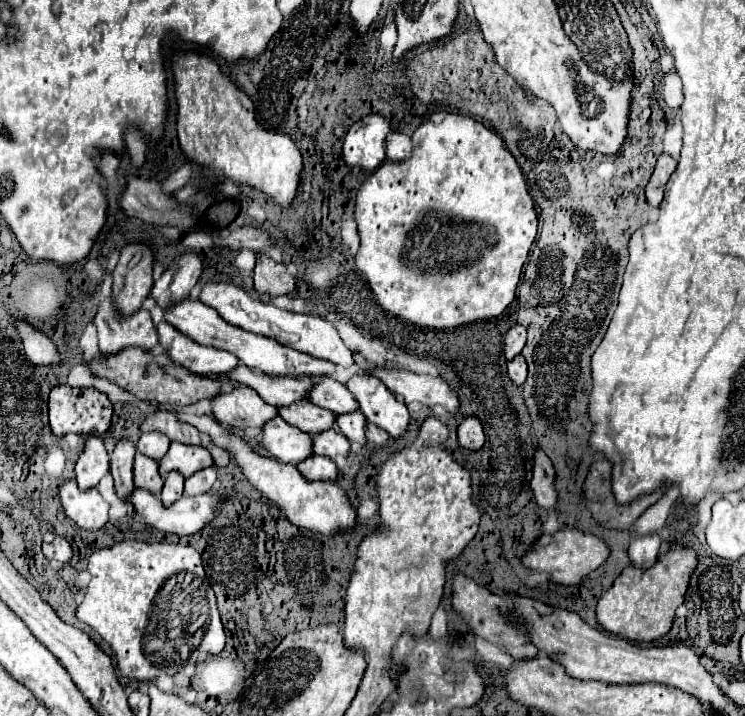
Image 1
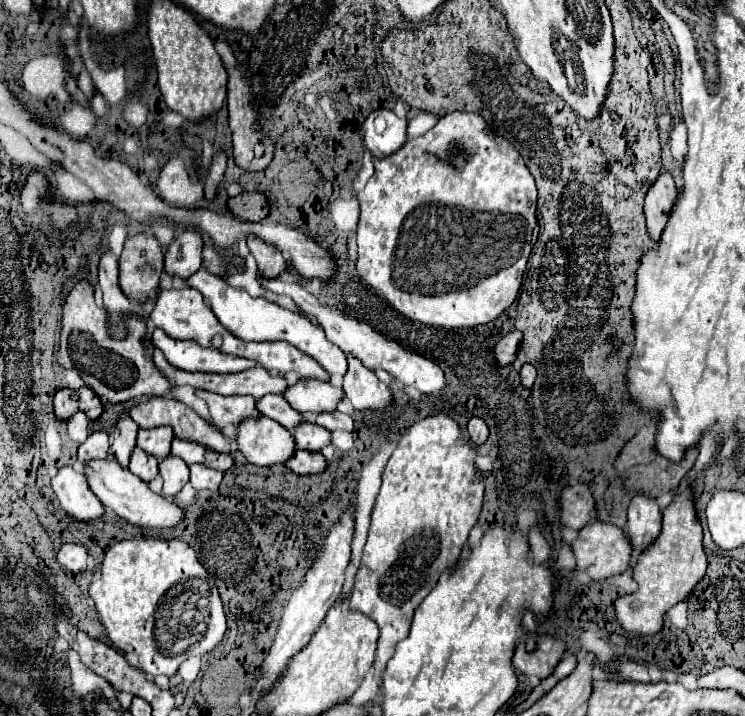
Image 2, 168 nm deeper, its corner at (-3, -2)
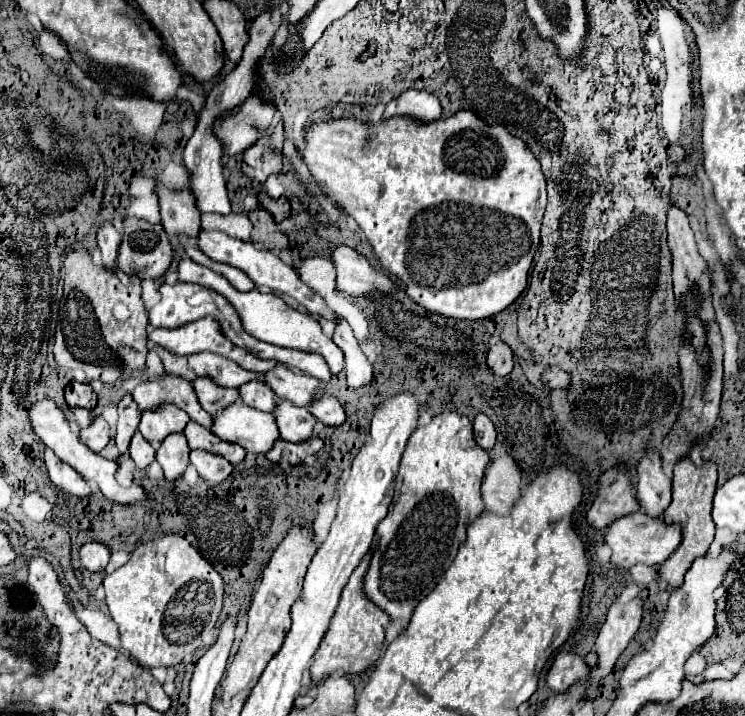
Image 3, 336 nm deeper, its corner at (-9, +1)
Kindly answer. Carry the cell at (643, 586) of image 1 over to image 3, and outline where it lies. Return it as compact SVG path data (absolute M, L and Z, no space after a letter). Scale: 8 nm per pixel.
M687 456L677 460L673 468L673 502L665 510L665 522L667 524L681 524L683 526L683 542L675 550L675 554L661 566L659 576L669 584L669 590L677 588L679 582L683 582L685 572L691 568L693 560L697 556L703 556L713 542L715 536L715 524L711 520L711 502L717 486L717 466L715 462L707 460L701 466L695 466Z

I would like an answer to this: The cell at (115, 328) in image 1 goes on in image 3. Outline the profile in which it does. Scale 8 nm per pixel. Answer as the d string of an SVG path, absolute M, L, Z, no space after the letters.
M103 220L97 230L97 246L103 254L103 266L115 270L115 258L117 258L117 248L119 248L121 236L115 230L115 226L109 220Z

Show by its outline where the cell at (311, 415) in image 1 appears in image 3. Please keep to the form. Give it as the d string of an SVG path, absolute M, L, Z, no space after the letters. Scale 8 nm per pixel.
M251 380L251 382L243 384L239 388L239 396L247 406L263 410L263 412L273 412L273 408L275 408L275 394L271 392L271 388L265 382Z

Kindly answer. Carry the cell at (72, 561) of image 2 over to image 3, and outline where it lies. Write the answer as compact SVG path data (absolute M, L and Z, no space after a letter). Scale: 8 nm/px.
M89 542L81 546L79 554L81 554L81 564L89 572L103 572L111 558L111 550L105 544L97 544L97 542Z

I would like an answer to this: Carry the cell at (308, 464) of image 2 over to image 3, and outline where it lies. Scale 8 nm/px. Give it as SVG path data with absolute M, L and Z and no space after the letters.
M313 436L311 440L305 440L305 442L299 442L299 444L293 444L293 442L285 442L285 440L277 440L273 444L273 448L265 454L267 460L271 462L279 462L279 460L287 460L289 464L299 464L305 456L311 456L315 454L317 450L323 448L323 442L321 438Z

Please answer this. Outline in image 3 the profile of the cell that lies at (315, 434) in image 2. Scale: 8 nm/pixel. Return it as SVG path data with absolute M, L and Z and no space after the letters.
M279 400L273 410L275 424L279 428L279 436L287 442L303 442L313 436L315 416L307 412L307 408L299 408L287 400Z

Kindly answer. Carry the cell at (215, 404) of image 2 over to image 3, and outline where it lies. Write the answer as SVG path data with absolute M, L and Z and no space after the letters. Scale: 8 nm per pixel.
M197 376L193 380L193 388L197 394L199 404L213 416L219 414L223 408L227 408L229 404L239 400L239 392L235 388L223 388L219 384L215 384L211 378L207 376Z

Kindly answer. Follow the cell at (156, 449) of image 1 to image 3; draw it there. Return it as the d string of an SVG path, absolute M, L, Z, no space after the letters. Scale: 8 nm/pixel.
M163 404L163 408L155 408L143 414L139 432L151 444L159 444L171 432L183 432L189 420L191 418L181 408L175 408L173 404Z

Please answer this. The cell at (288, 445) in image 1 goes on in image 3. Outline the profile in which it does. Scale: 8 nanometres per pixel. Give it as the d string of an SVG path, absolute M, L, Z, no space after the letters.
M235 402L221 414L215 414L211 432L221 440L239 444L247 452L255 454L265 454L273 442L279 440L273 414L253 410L243 402Z

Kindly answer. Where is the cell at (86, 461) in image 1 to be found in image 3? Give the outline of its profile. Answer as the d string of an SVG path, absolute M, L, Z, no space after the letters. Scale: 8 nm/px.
M95 416L87 428L81 428L81 440L93 452L101 452L109 442L109 426L101 416Z

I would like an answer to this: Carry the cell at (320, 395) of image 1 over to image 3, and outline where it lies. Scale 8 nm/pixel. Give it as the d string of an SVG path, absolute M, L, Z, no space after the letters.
M277 364L271 372L267 372L265 382L277 394L277 398L289 400L297 406L309 406L311 400L323 394L319 380L307 374L295 374L283 364Z

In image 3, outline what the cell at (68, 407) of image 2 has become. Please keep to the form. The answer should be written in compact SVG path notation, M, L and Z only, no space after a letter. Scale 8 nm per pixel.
M73 382L65 388L65 400L71 408L89 408L93 410L95 404L97 404L97 396L93 392L93 388L89 384L79 384L79 382Z

